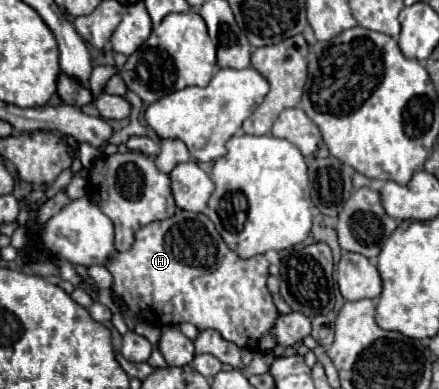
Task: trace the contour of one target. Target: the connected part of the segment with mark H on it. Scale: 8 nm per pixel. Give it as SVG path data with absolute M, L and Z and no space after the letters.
M177 211L165 221L155 221L141 227L135 233L135 243L123 253L113 253L107 263L107 271L113 275L113 293L115 297L131 311L135 317L145 317L157 327L175 327L179 323L191 323L199 331L213 329L225 341L235 343L241 349L271 353L277 343L271 335L271 327L279 317L279 311L273 303L273 297L267 289L269 261L263 255L241 259L237 257L221 239L211 219L203 213Z

